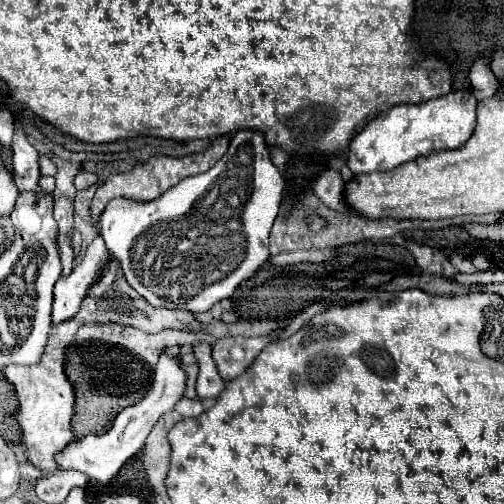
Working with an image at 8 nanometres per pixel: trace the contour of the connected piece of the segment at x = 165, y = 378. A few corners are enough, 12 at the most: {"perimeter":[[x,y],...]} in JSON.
{"perimeter":[[162,354],[150,392],[112,430],[68,444],[56,462],[108,484],[186,388]]}

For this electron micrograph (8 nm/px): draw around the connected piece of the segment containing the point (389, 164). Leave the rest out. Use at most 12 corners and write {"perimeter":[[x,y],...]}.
{"perimeter":[[476,98],[398,104],[348,146],[352,172],[392,170],[462,146]]}

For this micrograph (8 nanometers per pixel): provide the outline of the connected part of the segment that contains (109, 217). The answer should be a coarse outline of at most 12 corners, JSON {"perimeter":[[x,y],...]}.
{"perimeter":[[258,130],[156,200],[112,198],[110,260],[208,312],[266,264],[284,178]]}

